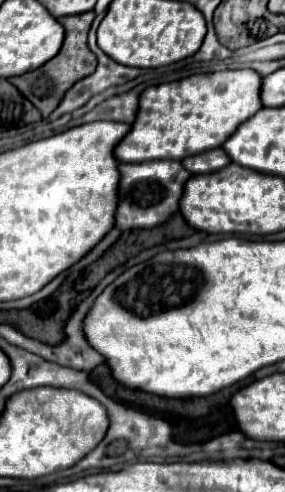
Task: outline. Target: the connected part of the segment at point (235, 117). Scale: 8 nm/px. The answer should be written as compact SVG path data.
M254 69L190 75L180 81L148 87L140 95L140 109L138 109L138 115L136 115L136 121L134 121L130 133L116 147L116 157L122 163L140 163L142 159L178 159L178 161L182 161L194 153L216 149L246 119L250 119L256 111L262 109L260 89L262 89L262 75L258 75Z

